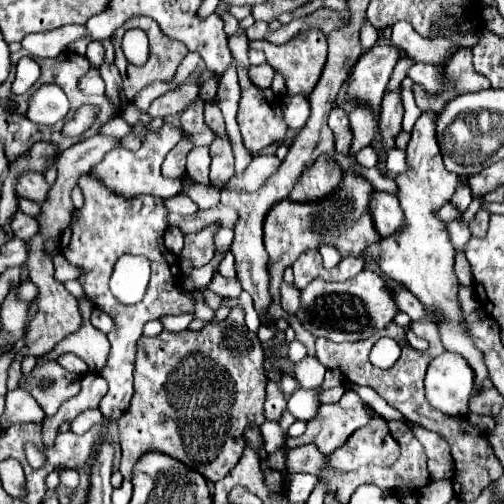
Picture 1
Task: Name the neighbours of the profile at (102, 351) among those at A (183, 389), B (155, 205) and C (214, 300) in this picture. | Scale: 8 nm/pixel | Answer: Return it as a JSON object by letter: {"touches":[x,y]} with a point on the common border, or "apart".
{"A":"apart","B":{"touches":[108,353]},"C":"apart"}

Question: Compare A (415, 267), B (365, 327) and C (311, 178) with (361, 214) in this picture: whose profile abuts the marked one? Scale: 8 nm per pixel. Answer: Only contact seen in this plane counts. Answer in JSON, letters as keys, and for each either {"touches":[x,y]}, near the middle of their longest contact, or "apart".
{"A":{"touches":[369,246]},"B":{"touches":[305,326]},"C":{"touches":[322,197]}}

